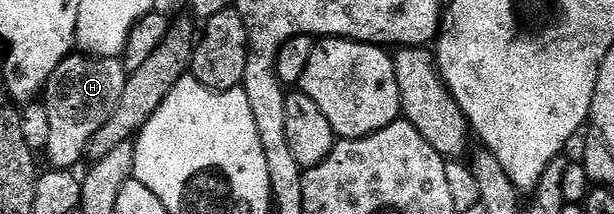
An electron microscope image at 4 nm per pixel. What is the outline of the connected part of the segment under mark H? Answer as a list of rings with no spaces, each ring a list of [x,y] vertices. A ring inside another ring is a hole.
[[[71,54],[62,60],[44,89],[48,122],[52,124],[52,134],[48,134],[48,146],[44,150],[44,156],[50,159],[50,168],[77,169],[77,164],[86,156],[86,147],[92,142],[96,130],[100,130],[100,126],[112,118],[124,94],[127,77],[128,73],[117,57]]]

